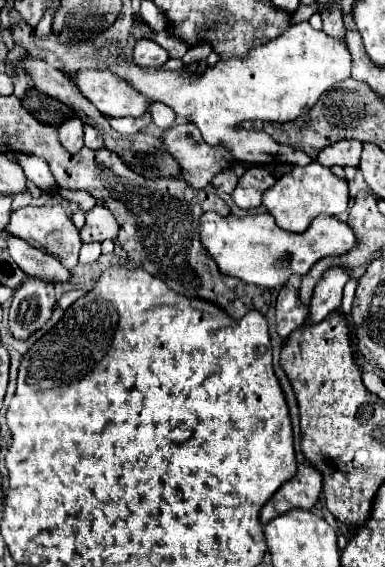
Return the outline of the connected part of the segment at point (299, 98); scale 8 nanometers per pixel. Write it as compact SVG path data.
M301 22L297 26L291 26L287 32L283 32L281 36L277 36L275 40L253 48L245 58L231 58L229 62L217 62L215 66L207 66L203 74L197 72L189 72L185 68L179 70L167 70L167 68L143 68L131 60L127 60L127 56L123 54L123 46L115 40L115 42L107 42L103 48L97 50L97 62L103 68L109 68L111 72L115 72L119 78L123 78L131 88L135 88L137 92L141 92L145 98L153 100L153 102L163 102L167 106L171 106L179 116L187 118L189 122L195 122L195 126L201 130L203 138L207 144L225 144L235 160L239 162L253 162L253 164L289 164L291 156L289 152L235 152L233 144L237 144L239 134L243 132L241 122L251 120L251 114L295 114L301 116L305 112L309 112L315 102L319 100L319 96L329 90L333 84L345 80L351 76L351 54L349 50L335 38L329 38L325 32L313 30L309 22Z

